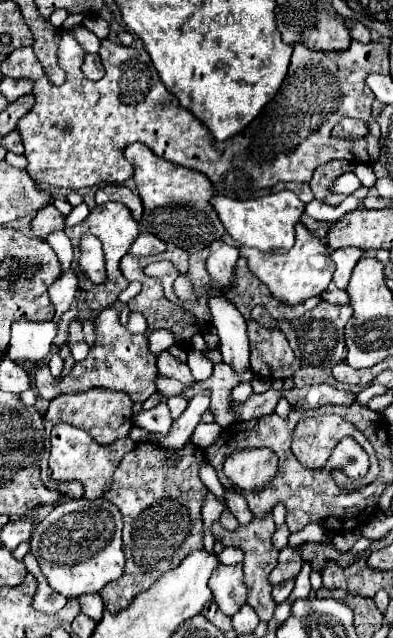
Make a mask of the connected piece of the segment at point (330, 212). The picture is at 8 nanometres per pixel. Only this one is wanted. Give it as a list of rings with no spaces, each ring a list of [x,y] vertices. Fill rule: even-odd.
[[[348,196],[346,202],[342,202],[340,206],[330,206],[330,204],[324,204],[324,202],[318,202],[318,200],[312,200],[306,204],[306,214],[312,216],[312,218],[318,218],[318,220],[326,220],[326,222],[336,222],[340,220],[346,212],[358,208],[358,200],[354,196]]]

